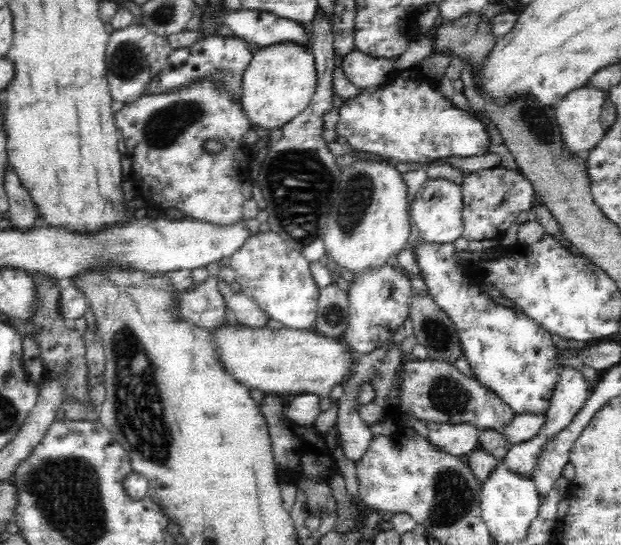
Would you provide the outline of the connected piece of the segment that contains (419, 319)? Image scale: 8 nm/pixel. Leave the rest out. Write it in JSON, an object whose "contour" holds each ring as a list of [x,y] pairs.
{"contour":[[[413,294],[411,299],[408,319],[418,343],[427,348],[428,357],[450,363],[460,358],[460,341],[449,316],[429,294]]]}

